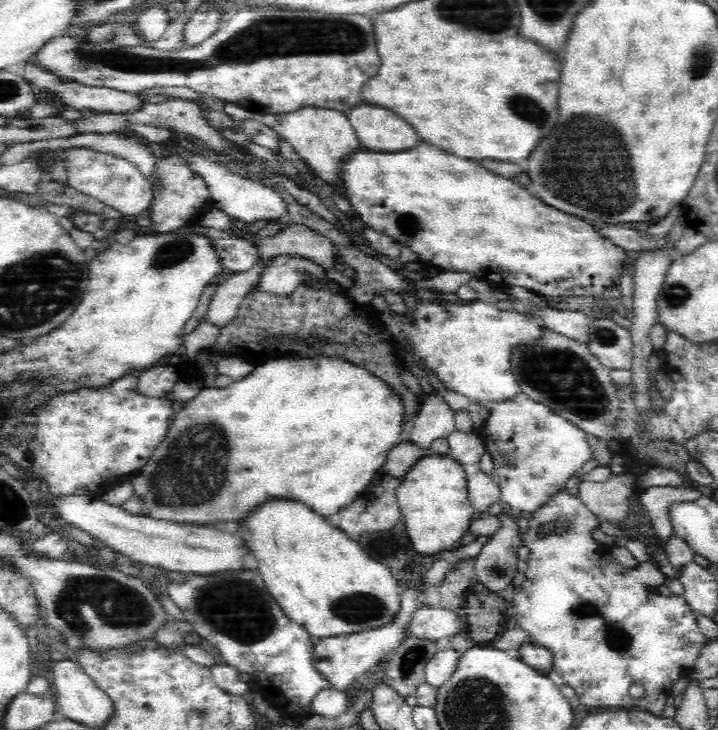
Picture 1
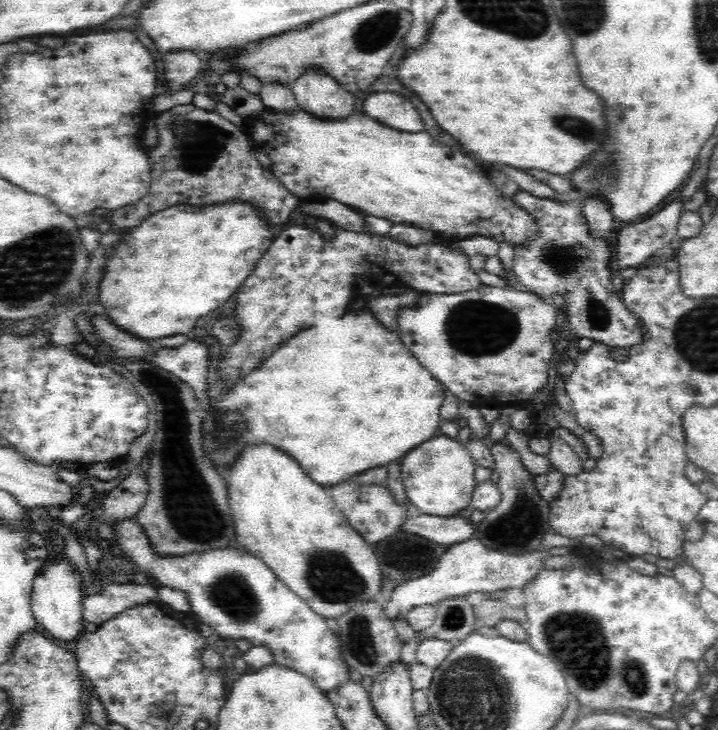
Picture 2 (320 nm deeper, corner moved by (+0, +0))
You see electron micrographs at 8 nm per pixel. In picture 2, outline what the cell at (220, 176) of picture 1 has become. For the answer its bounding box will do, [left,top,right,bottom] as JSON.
[299,199,366,233]

